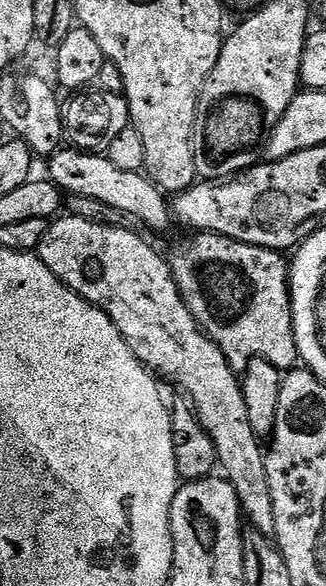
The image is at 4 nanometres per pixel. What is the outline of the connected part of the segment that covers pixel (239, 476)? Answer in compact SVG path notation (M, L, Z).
M69 213L55 218L47 226L36 254L44 261L44 265L48 265L48 269L52 269L52 273L62 284L73 289L81 299L88 300L109 315L116 329L120 329L132 353L147 369L155 376L175 383L194 402L192 410L198 417L199 425L205 429L208 437L212 437L212 445L218 454L218 467L226 470L223 471L225 478L229 479L236 489L239 501L242 502L245 522L253 530L272 537L276 533L276 512L272 510L272 485L268 485L263 444L262 447L258 444L261 443L260 436L252 429L252 421L248 421L248 405L244 405L244 393L239 376L224 357L224 353L192 317L188 305L178 292L169 262L163 256L161 259L134 229L100 225Z

